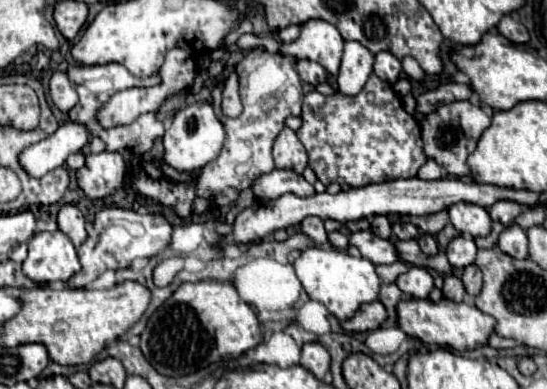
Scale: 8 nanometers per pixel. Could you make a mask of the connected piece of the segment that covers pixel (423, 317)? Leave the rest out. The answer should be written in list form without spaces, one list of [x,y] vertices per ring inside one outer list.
[[[447,298],[441,300],[441,304],[431,300],[401,300],[397,304],[397,326],[415,340],[421,340],[425,344],[437,344],[437,346],[451,346],[459,352],[479,348],[487,342],[489,334],[493,332],[495,318],[489,314],[483,314],[477,306],[469,306],[465,302],[455,304]]]

